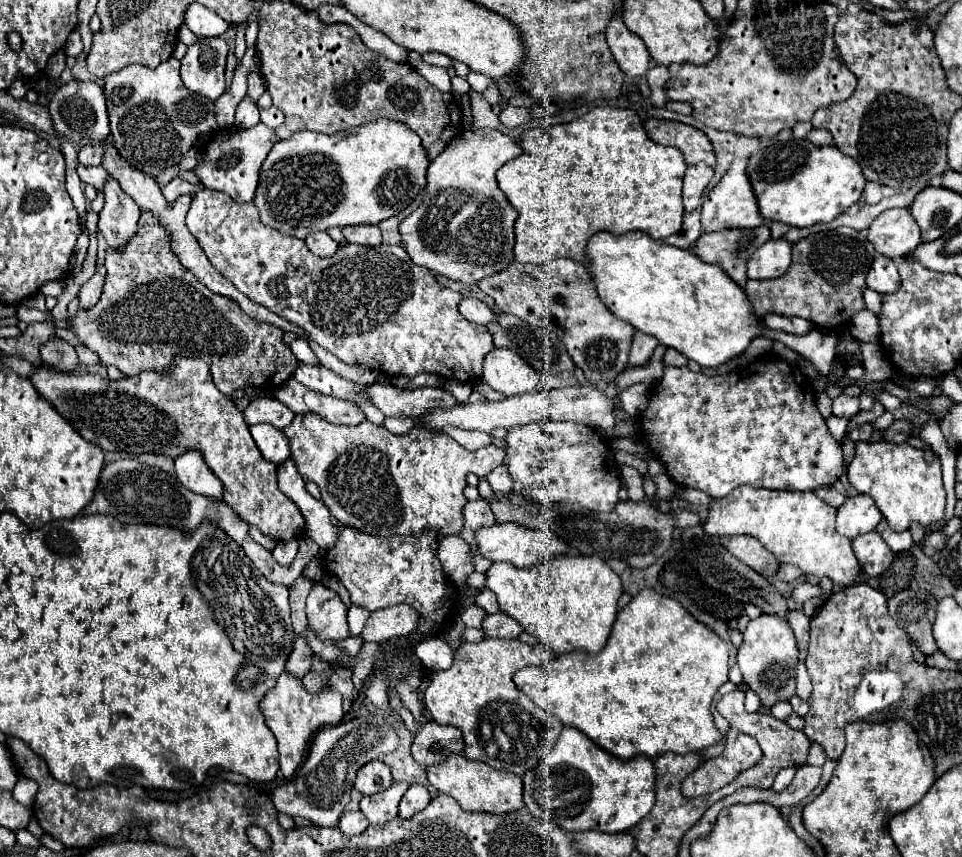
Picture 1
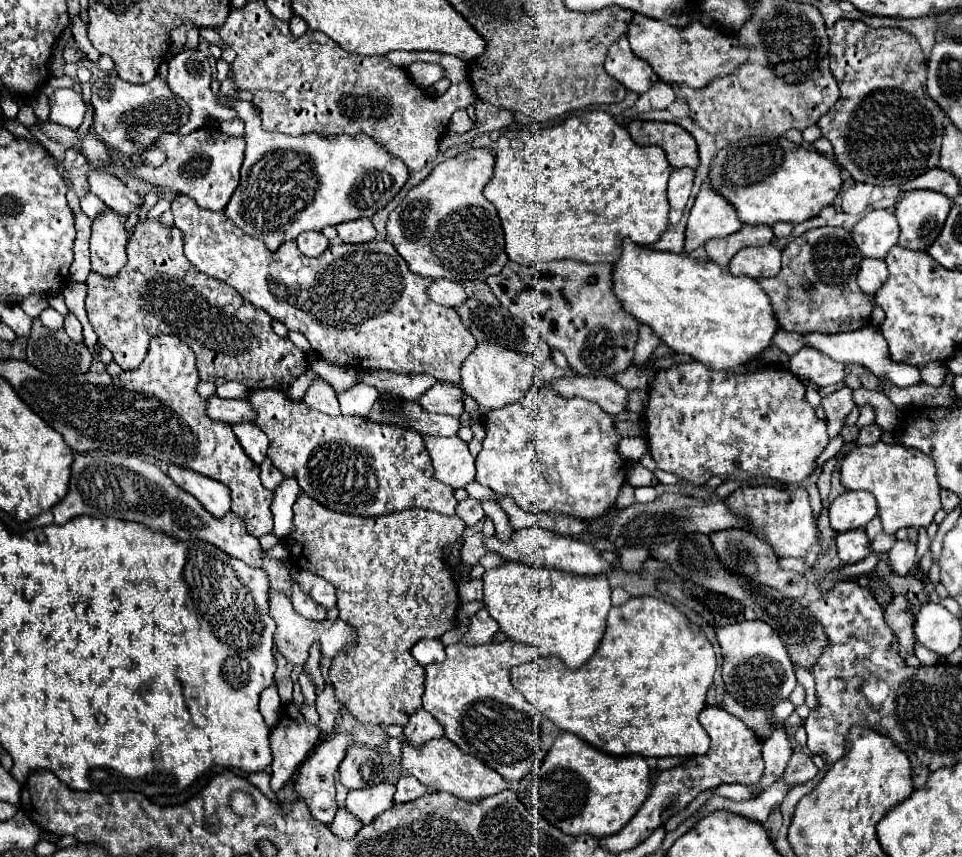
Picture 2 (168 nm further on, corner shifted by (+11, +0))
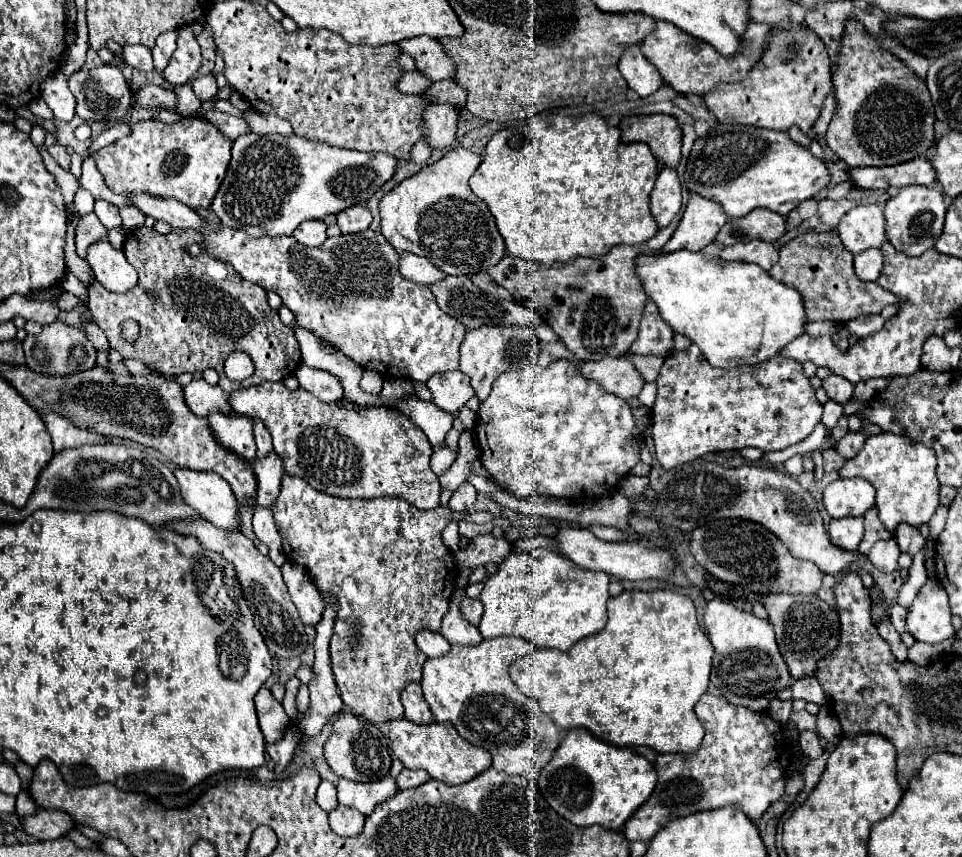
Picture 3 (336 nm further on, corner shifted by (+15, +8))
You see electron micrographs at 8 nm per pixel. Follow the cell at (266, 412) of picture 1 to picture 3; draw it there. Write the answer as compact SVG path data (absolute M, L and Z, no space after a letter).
M194 379L182 387L184 401L196 417L208 417L212 411L228 413L228 393L220 391L218 385L208 385L204 379Z

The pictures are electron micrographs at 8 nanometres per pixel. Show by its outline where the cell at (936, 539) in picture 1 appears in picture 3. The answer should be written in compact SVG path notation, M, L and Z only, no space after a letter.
M888 539L888 541L878 541L874 543L874 547L870 549L868 553L868 559L884 573L892 573L898 569L898 555L900 555L900 549L896 547L896 541L894 539Z

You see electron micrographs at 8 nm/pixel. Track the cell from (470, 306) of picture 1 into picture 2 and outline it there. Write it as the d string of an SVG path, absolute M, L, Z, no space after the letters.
M436 279L432 283L432 287L428 289L428 295L434 303L440 303L444 307L460 307L464 305L464 301L468 299L468 295L464 293L460 283L454 281L446 281L446 279Z

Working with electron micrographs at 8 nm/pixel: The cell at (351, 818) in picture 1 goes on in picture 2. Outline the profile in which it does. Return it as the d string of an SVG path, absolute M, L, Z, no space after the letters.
M340 807L336 811L336 817L330 825L334 835L338 835L340 839L352 839L360 831L360 827L362 827L362 823L350 811L346 811L344 807Z

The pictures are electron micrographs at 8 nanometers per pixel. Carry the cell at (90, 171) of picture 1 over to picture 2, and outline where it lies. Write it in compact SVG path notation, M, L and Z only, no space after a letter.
M90 171L86 175L86 181L90 185L90 193L94 193L98 199L102 199L116 213L130 215L144 201L138 193L130 191L118 177L110 175L110 173Z

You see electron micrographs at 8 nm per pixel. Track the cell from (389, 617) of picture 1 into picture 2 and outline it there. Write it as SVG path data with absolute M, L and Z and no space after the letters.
M270 591L270 615L276 621L274 645L294 665L304 665L306 663L308 649L314 641L322 643L322 655L326 655L330 659L334 659L340 653L346 653L348 647L352 647L356 643L356 631L348 623L344 623L342 619L336 619L336 621L330 621L330 619L324 619L324 621L304 619L304 617L296 615L296 611L292 609L292 603L282 593Z

